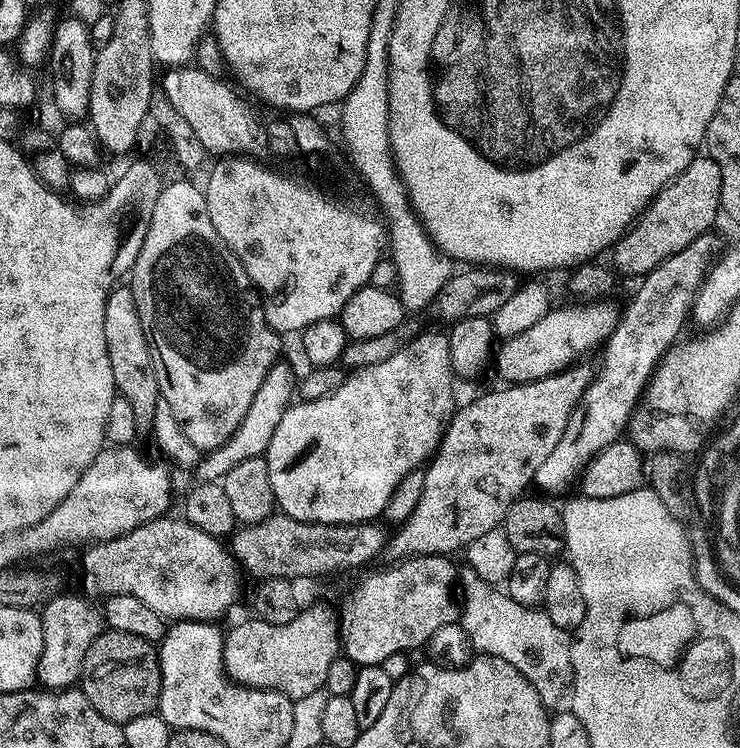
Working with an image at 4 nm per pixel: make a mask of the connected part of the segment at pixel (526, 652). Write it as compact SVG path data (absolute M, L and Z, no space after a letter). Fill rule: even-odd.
M463 563L457 569L457 583L462 597L458 624L462 627L471 647L481 655L502 658L509 662L537 690L545 709L551 713L571 711L573 704L573 663L570 660L572 649L571 635L556 626L542 608L522 606L500 588L494 587L474 573L474 568Z

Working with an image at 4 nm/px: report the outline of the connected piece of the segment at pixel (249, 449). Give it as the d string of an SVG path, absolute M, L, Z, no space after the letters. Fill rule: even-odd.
M284 362L276 363L266 374L266 378L262 378L262 386L258 386L258 394L254 394L254 402L250 402L250 410L246 410L246 418L242 418L238 430L234 430L234 434L230 434L230 438L222 442L222 446L201 455L194 469L195 479L200 482L220 482L226 474L230 474L230 470L234 470L234 466L238 466L238 462L246 462L246 458L264 456L270 446L270 438L274 438L274 430L278 430L278 422L282 422L282 414L286 414L297 392L297 373L292 373Z

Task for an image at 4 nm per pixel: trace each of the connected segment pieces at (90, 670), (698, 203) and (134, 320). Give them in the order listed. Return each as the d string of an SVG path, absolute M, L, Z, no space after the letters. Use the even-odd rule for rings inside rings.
M111 630L101 631L94 646L86 650L86 662L82 666L78 687L102 718L121 726L134 718L142 718L142 714L156 712L160 702L160 658L153 641Z
M706 154L697 155L696 159L690 162L690 166L686 166L686 170L682 170L682 174L678 174L673 178L648 203L647 208L636 217L632 227L616 241L610 252L613 260L611 263L614 265L615 271L617 273L622 272L630 276L636 276L635 278L643 278L649 272L653 272L659 264L666 262L666 258L678 254L678 250L686 250L686 246L690 246L690 242L694 242L694 238L713 231L714 225L712 223L715 222L716 216L719 217L721 215L721 194L722 173L718 170L718 162L714 162Z
M117 283L106 298L106 354L110 354L110 371L114 374L117 393L130 402L137 425L151 425L154 410L160 401L158 378L154 374L154 362L150 346L146 342L146 330L142 330L142 318L138 318L138 306L127 283Z

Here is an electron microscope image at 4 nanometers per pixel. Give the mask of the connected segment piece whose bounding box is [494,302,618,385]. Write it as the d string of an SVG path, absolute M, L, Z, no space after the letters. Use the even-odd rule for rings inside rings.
M598 302L595 304L580 304L578 308L562 308L560 310L550 310L538 322L534 322L534 326L530 326L530 330L522 330L522 334L514 334L507 337L503 341L504 344L500 349L498 347L494 352L494 360L496 356L496 376L505 385L525 384L531 380L538 378L546 378L552 376L555 372L567 368L573 363L582 352L588 351L590 348L597 348L607 341L612 331L616 329L616 321L618 319L617 309L606 308L606 304Z

